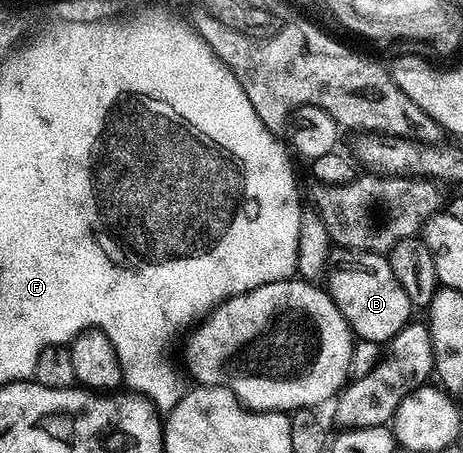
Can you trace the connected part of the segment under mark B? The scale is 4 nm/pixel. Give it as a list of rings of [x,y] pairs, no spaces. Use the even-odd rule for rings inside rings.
[[[337,246],[335,249],[329,250],[327,266],[327,295],[334,301],[334,305],[338,305],[342,317],[347,321],[348,328],[352,330],[352,334],[357,340],[387,345],[413,318],[414,308],[410,297],[406,297],[406,289],[402,289],[402,285],[398,285],[398,279],[394,277],[388,260],[383,254],[377,254],[374,251],[353,251],[350,248]]]

